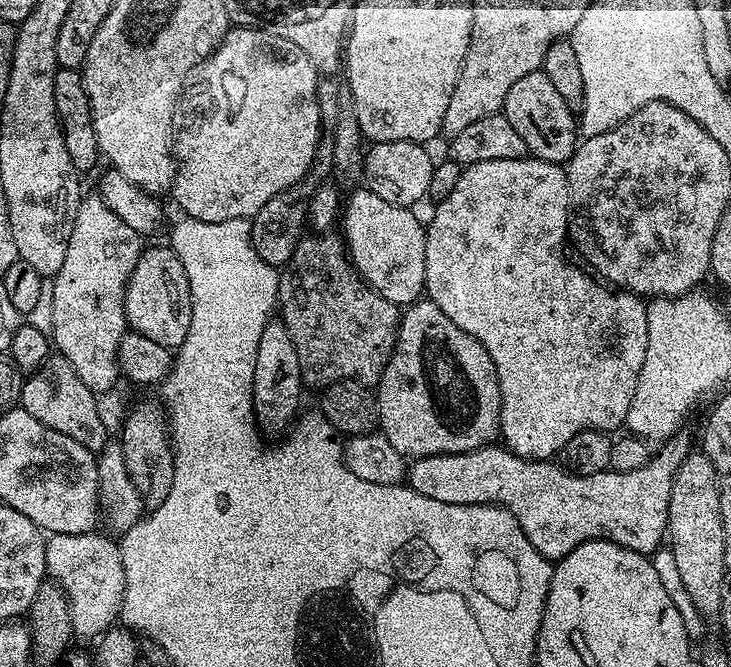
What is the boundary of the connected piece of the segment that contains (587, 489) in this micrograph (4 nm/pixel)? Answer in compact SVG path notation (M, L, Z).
M677 434L659 445L660 453L653 455L648 463L638 470L618 472L609 470L580 476L556 462L527 460L515 456L506 446L485 446L458 454L434 454L411 461L406 472L407 487L413 488L434 502L447 504L494 504L508 508L522 526L526 538L548 560L559 562L578 546L591 540L609 540L626 546L635 552L651 554L665 543L668 530L668 507L672 483L680 464L690 454L688 440L684 434Z

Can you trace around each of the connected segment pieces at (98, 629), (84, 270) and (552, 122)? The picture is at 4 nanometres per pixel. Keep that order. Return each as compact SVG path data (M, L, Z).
M93 530L86 534L49 535L45 539L47 575L66 594L70 602L72 631L77 637L93 636L99 638L120 620L120 607L124 601L126 590L126 570L122 570L122 554L119 543L111 535L99 536L99 531Z
M99 194L85 195L78 206L78 214L74 218L74 230L70 230L70 246L66 246L66 262L62 262L62 270L50 284L50 300L52 296L52 330L50 340L55 351L78 370L78 378L86 382L91 392L103 394L115 386L121 379L119 346L124 333L129 327L124 312L124 296L127 294L128 280L134 274L142 253L142 238L106 202Z
M543 70L526 74L526 78L518 78L518 82L514 82L513 89L506 96L502 115L508 119L510 126L514 126L514 130L518 130L522 142L526 142L529 153L535 159L564 166L576 153L577 117Z

